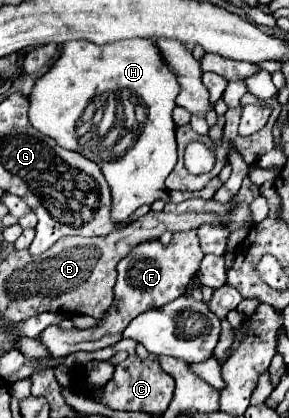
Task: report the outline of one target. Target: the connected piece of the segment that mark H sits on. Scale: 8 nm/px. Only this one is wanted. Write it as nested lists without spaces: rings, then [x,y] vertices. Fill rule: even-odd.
[[[122,39],[118,43],[106,43],[106,45],[94,45],[90,41],[70,41],[70,43],[62,45],[60,57],[52,63],[52,67],[32,87],[32,93],[28,95],[28,101],[30,101],[28,119],[30,119],[32,127],[42,131],[44,135],[50,135],[60,147],[70,149],[70,151],[80,151],[82,155],[86,151],[88,159],[98,163],[102,175],[106,177],[110,193],[112,193],[112,223],[120,225],[120,223],[130,223],[134,211],[142,205],[150,205],[156,199],[162,199],[166,203],[170,201],[164,181],[176,165],[176,141],[174,141],[176,125],[172,121],[172,109],[176,105],[174,103],[176,95],[178,95],[178,81],[176,81],[174,73],[164,65],[164,61],[158,53],[158,47],[152,41],[148,41],[148,39]],[[130,93],[138,95],[140,101],[144,103],[146,113],[148,113],[148,121],[144,123],[144,129],[138,135],[136,143],[120,159],[104,159],[102,153],[96,153],[96,151],[100,151],[98,149],[98,147],[102,147],[100,139],[104,139],[104,137],[94,137],[94,139],[82,143],[82,139],[76,137],[76,121],[82,117],[88,103],[114,101],[116,103],[116,121],[124,121],[124,123],[114,123],[114,127],[124,125],[128,131],[132,131],[134,117],[126,117],[126,109],[128,109],[126,105],[130,105],[130,103],[134,105],[134,99],[130,99]]]

